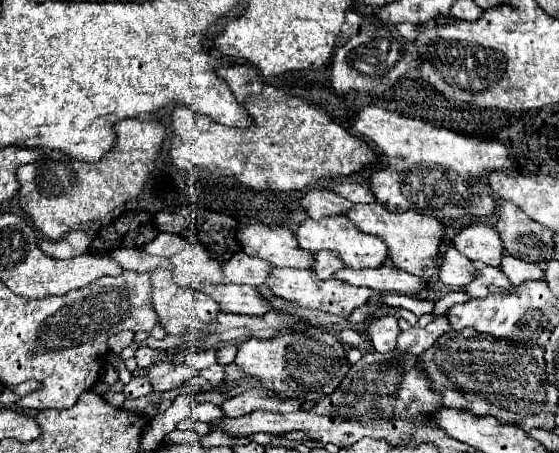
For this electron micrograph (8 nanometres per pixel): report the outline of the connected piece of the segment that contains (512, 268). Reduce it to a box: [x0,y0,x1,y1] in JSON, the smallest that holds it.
[501,254,543,286]

